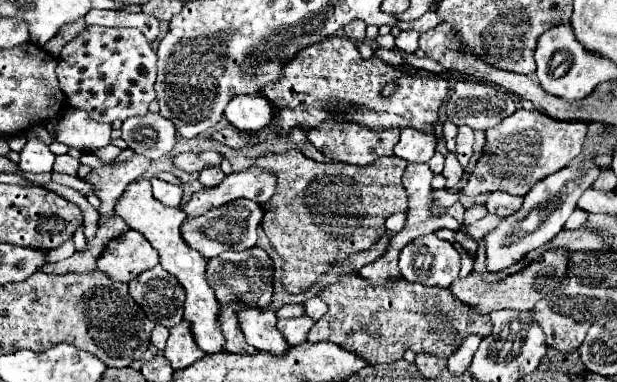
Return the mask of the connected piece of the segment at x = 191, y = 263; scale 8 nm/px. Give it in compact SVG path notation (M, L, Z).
M140 178L126 186L120 200L116 200L116 204L114 204L114 212L128 224L128 228L140 232L152 244L152 248L158 250L160 264L164 266L164 270L170 272L172 276L176 276L176 280L184 286L184 290L186 290L184 320L190 322L196 344L206 354L222 352L224 336L220 332L220 326L216 324L216 312L220 310L220 304L216 304L216 296L212 296L212 288L208 288L208 282L204 276L206 258L200 256L196 250L188 248L184 244L184 240L180 240L180 224L184 222L186 212L182 208L170 208L170 206L164 206L162 202L158 202L152 196L150 180L146 180L146 178Z

